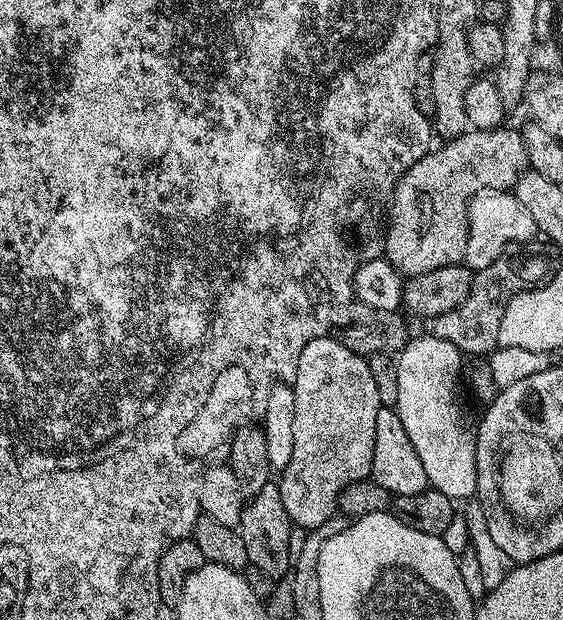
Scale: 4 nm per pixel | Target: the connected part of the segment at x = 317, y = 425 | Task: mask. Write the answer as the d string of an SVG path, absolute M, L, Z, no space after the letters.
M333 335L317 336L312 342L308 342L308 346L304 346L304 350L300 354L300 362L296 366L296 374L292 378L292 387L294 397L296 398L296 418L292 425L292 458L288 462L288 466L281 469L280 476L282 480L277 481L280 490L280 498L284 498L284 510L288 510L288 518L291 525L302 527L302 530L309 530L320 526L324 522L331 520L338 512L338 495L352 482L360 482L370 476L372 470L372 450L376 446L376 414L382 409L380 402L380 394L376 394L376 381L372 378L372 370L370 369L369 359L360 354L356 354L352 350L348 350L348 346L344 346L342 341Z

